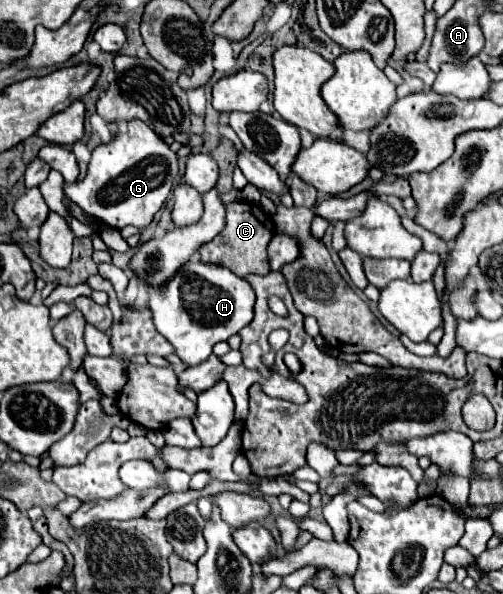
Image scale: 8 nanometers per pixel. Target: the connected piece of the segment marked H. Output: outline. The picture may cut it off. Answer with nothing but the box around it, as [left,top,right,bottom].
[147,261,255,367]

